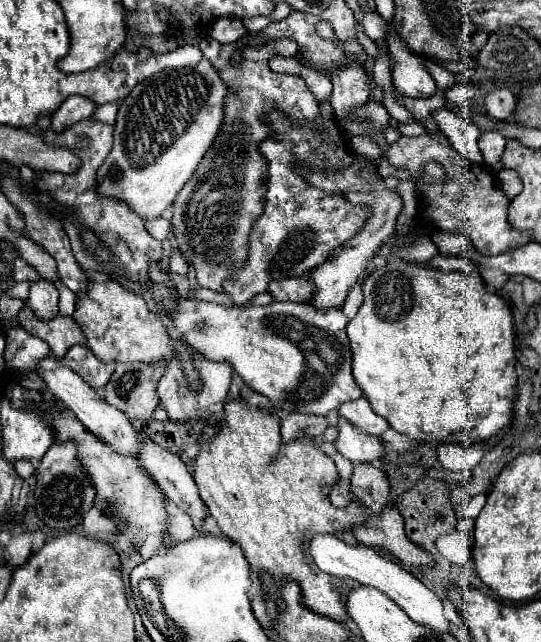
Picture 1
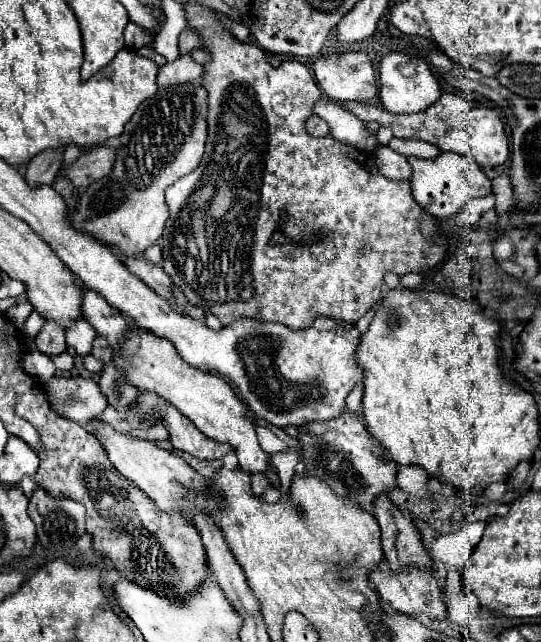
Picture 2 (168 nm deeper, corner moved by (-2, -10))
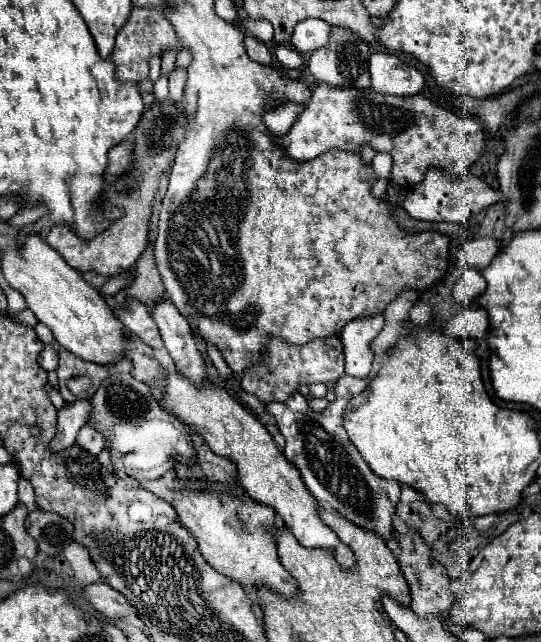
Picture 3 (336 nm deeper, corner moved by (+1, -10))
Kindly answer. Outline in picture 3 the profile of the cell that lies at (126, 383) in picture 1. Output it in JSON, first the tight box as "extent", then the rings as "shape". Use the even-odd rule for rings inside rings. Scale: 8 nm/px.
{"extent":[76,425,104,455],"shape":[[[84,425],[78,433],[78,439],[76,439],[76,445],[84,451],[88,451],[90,455],[98,455],[102,449],[104,449],[104,437],[90,425]]]}

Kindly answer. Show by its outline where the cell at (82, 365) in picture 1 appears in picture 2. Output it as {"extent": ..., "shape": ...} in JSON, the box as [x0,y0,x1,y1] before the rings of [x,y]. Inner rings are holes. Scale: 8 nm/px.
{"extent":[45,375,107,425],"shape":[[[71,375],[71,377],[53,377],[45,385],[47,399],[61,417],[75,419],[85,425],[89,419],[95,419],[107,407],[107,399],[99,391],[99,383],[93,377]]]}

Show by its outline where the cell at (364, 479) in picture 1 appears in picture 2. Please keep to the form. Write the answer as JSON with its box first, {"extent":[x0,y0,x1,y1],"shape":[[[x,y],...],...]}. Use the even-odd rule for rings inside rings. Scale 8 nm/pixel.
{"extent":[373,495,431,571],"shape":[[[379,495],[379,499],[375,499],[373,515],[383,531],[389,529],[389,533],[381,533],[381,547],[391,571],[399,571],[405,565],[431,567],[431,559],[421,545],[419,531],[411,517],[407,513],[403,515],[403,511],[395,507],[387,495]]]}

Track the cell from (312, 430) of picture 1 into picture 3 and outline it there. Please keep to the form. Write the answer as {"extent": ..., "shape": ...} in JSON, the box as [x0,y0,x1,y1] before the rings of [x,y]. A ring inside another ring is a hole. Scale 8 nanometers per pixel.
{"extent":[172,493,298,597],"shape":[[[176,493],[172,505],[180,517],[180,523],[196,537],[204,559],[216,567],[222,575],[232,577],[240,585],[248,585],[254,591],[260,587],[270,589],[282,597],[294,597],[298,585],[292,575],[282,567],[276,553],[276,519],[274,511],[256,501],[244,503],[240,497],[226,493]]]}

